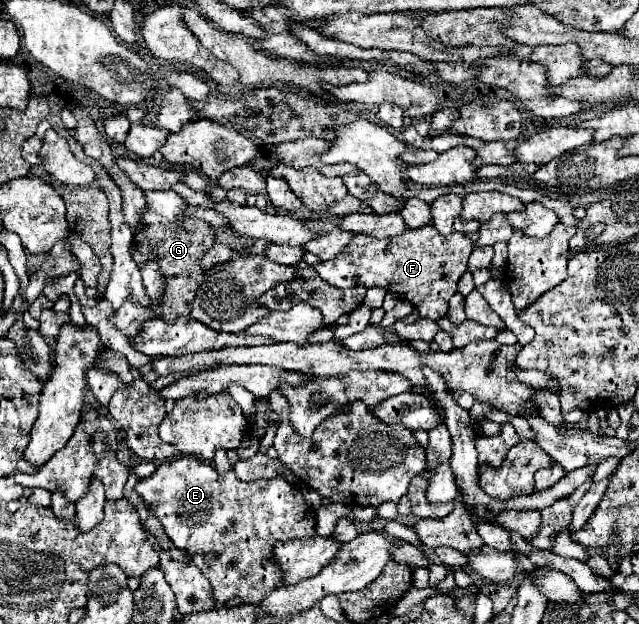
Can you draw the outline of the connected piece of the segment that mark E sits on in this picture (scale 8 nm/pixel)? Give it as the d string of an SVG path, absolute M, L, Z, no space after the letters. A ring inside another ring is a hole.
M196 457L164 461L150 477L138 481L138 495L154 507L154 513L162 521L164 531L172 543L194 557L196 567L212 583L214 599L220 605L234 597L240 597L244 603L260 603L266 593L280 587L282 571L278 565L274 565L276 561L272 559L272 545L276 541L312 537L316 527L316 511L304 501L304 495L296 485L284 479L258 479L244 483L234 475L234 471L218 473L212 463L200 461ZM210 551L216 555L216 561L214 565L204 565L202 555Z

